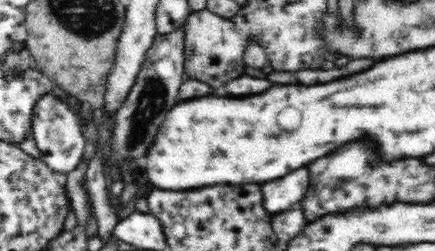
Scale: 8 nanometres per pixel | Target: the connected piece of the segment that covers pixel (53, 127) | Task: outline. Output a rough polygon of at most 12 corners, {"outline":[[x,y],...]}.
{"outline":[[45,94],[32,116],[40,159],[65,178],[84,154],[77,113]]}

